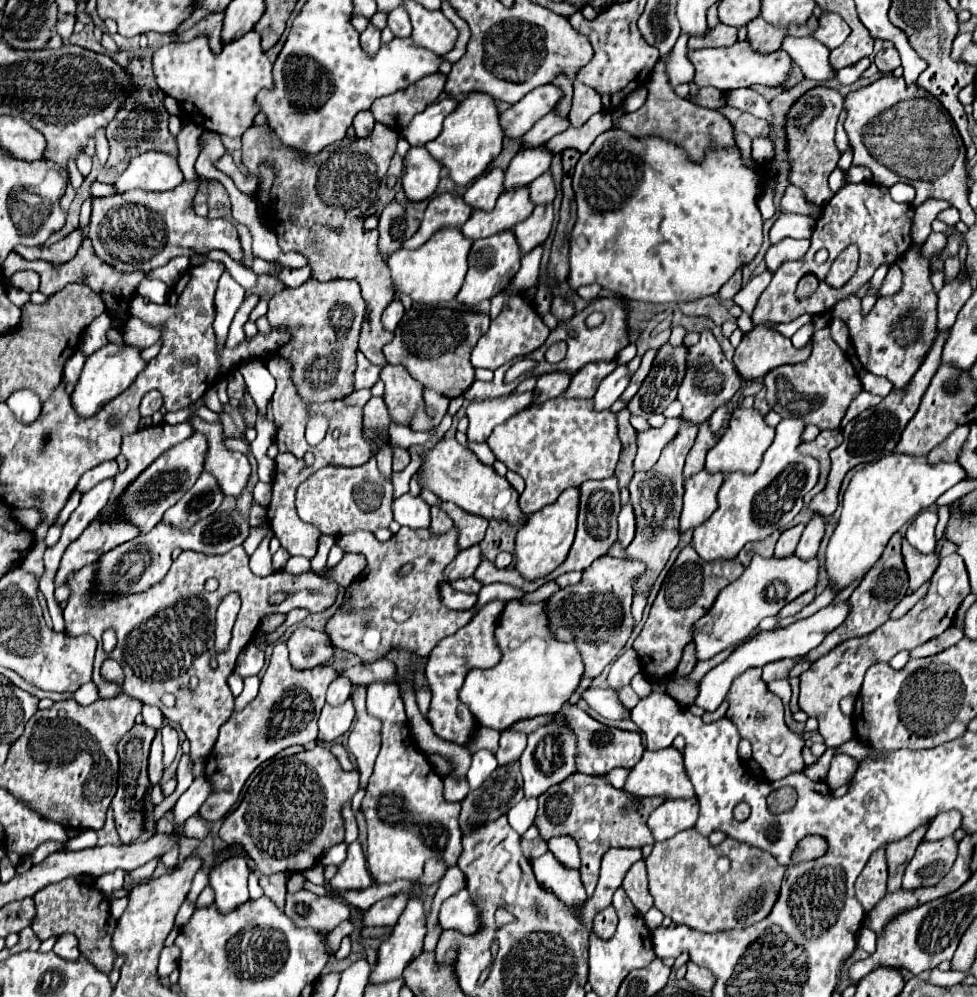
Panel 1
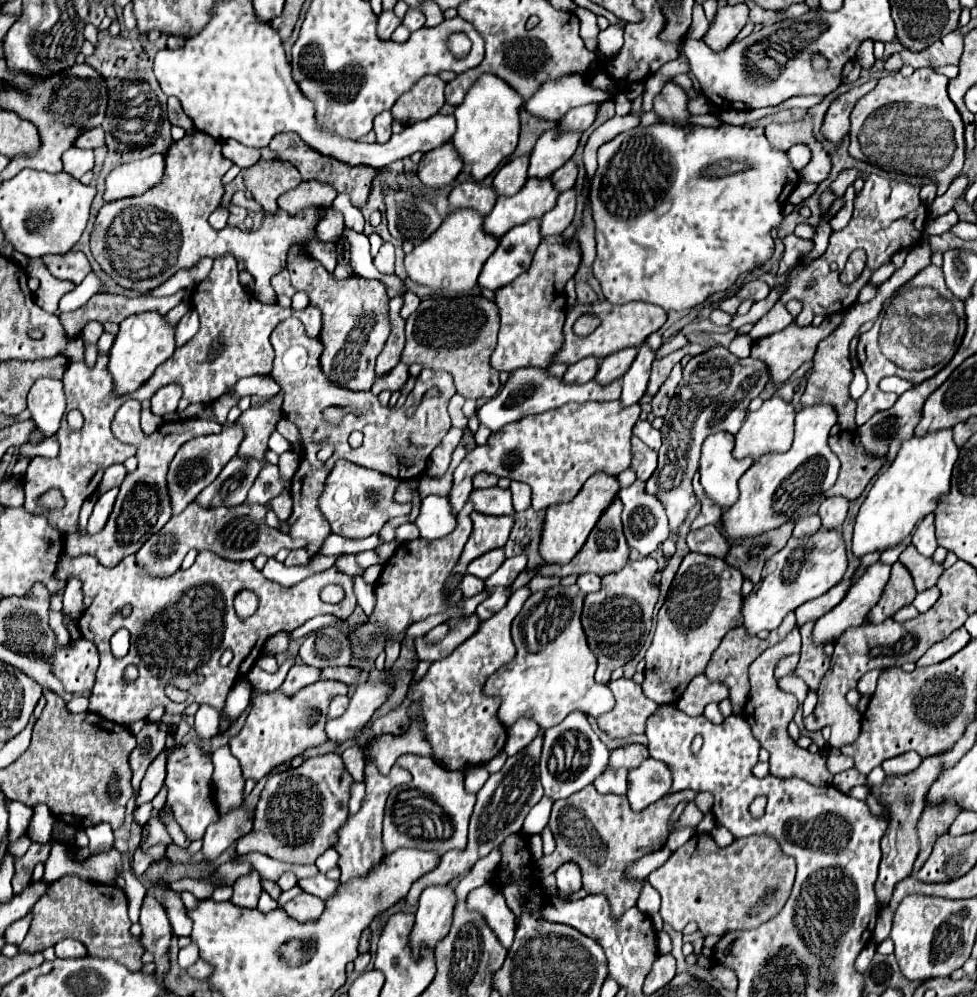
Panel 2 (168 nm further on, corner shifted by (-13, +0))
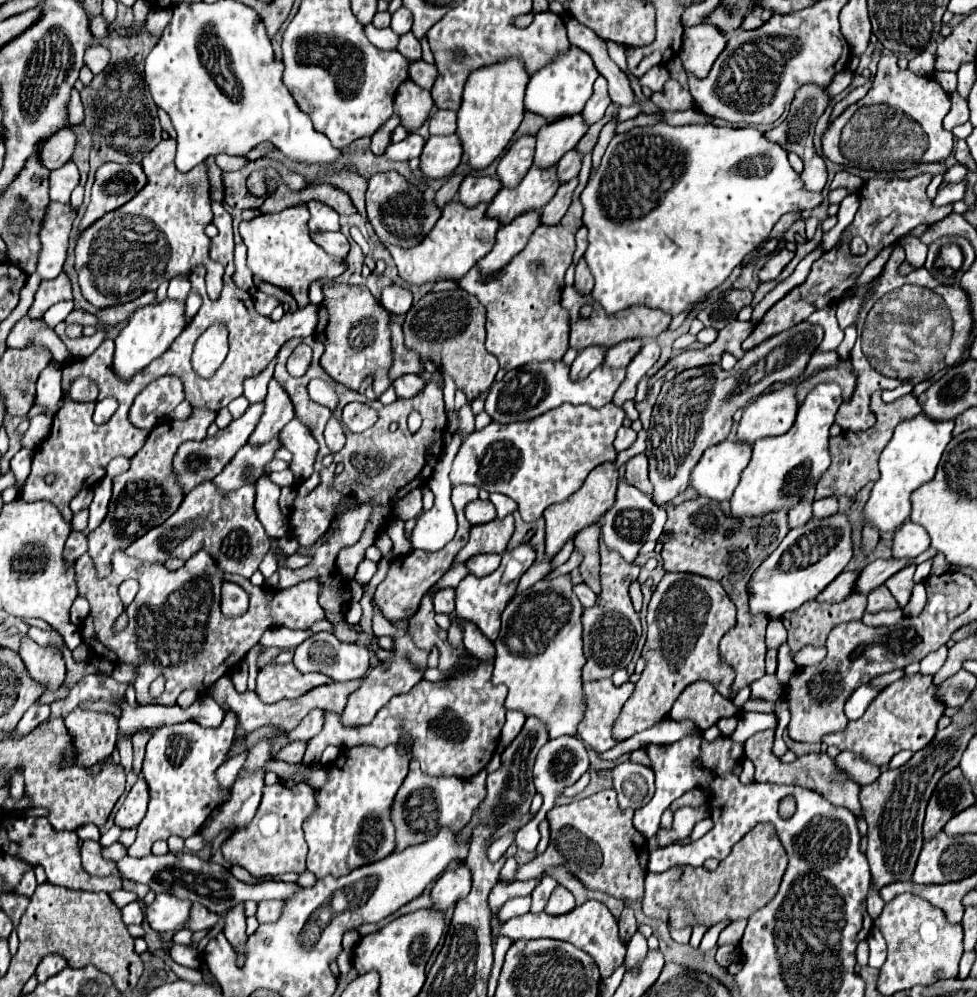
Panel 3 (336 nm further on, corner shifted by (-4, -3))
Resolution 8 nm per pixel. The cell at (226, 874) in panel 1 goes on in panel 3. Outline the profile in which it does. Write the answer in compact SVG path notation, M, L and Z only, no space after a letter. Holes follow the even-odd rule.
M244 902L234 904L232 908L228 908L228 912L224 914L224 934L228 938L228 942L242 950L244 942L246 942L246 914L244 914Z

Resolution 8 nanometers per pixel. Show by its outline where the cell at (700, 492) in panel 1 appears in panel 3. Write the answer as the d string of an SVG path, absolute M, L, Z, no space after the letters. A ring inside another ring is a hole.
M728 440L710 446L694 466L690 474L690 486L698 492L698 496L706 496L718 502L730 500L740 472L750 462L750 452L750 444Z

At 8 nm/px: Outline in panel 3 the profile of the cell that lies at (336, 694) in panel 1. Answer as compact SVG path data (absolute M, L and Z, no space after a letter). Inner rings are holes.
M316 708L312 710L300 724L290 732L290 742L294 740L312 740L322 730L322 716L326 716L326 710Z

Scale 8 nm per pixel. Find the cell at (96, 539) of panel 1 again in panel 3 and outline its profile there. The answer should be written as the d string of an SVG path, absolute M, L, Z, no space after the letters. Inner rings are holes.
M194 408L188 420L168 420L158 424L150 432L150 440L146 440L146 444L130 458L130 470L114 478L114 492L112 492L106 520L86 536L88 554L94 560L94 568L98 576L110 574L110 556L114 552L126 550L132 542L136 542L148 530L162 524L166 518L170 518L176 512L184 494L178 482L174 480L172 456L176 454L176 448L182 442L204 440L206 430L214 422L214 418L216 418L216 412Z

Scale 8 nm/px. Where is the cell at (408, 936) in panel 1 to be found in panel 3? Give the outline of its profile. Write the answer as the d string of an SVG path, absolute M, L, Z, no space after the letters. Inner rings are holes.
M460 866L458 870L446 870L432 886L430 890L430 900L432 908L430 912L446 912L452 908L460 898L470 892L472 886L472 874L466 866Z

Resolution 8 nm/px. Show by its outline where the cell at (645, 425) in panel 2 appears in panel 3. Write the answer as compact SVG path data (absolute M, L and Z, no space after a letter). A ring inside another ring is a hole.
M622 426L622 428L618 430L618 434L616 434L614 448L620 452L620 450L626 450L626 448L630 448L634 442L636 442L636 432L634 432L632 428L626 428L626 426Z

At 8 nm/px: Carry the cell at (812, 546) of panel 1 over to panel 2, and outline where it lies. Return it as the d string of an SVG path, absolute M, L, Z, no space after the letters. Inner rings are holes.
M845 497L825 499L821 503L821 507L819 507L823 527L825 529L839 529L843 519L845 519L845 515L847 515L847 507L849 507L849 501Z

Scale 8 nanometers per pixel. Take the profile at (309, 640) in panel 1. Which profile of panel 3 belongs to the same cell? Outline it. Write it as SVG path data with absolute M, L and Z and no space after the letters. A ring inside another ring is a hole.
M318 632L294 650L294 666L300 672L322 672L330 676L334 682L348 682L366 674L370 666L370 652L364 646L340 642L332 632Z

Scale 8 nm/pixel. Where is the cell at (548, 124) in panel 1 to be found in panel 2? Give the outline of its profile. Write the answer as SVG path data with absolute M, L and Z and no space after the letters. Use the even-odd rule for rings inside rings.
M599 105L575 107L559 121L559 129L579 129L579 131L585 131L585 129L589 129L593 125L593 121L597 119L597 113L599 113Z

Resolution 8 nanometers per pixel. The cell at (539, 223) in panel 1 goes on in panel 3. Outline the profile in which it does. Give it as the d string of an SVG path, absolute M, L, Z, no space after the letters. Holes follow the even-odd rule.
M578 178L562 184L556 192L556 196L542 208L542 224L544 226L552 226L552 224L558 224L562 220L562 216L566 214L566 210L570 208L570 202L572 202L572 192L574 188L578 186Z

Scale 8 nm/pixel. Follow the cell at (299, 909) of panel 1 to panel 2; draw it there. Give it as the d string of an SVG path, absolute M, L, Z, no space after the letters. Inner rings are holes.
M299 893L297 897L293 897L289 903L283 905L283 911L289 917L295 917L295 921L309 921L319 917L319 913L323 913L323 901L319 897L311 897L307 893Z

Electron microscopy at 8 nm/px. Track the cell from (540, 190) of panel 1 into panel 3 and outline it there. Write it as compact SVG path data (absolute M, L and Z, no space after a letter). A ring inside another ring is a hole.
M570 150L566 156L562 156L562 160L556 164L558 168L558 182L560 184L566 184L568 180L576 178L578 172L580 172L580 156L576 150Z

